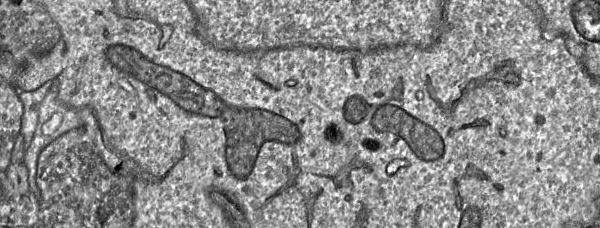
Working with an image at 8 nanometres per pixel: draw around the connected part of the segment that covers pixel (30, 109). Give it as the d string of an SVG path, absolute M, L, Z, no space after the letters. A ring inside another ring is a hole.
M47 81L34 91L19 91L18 93L23 104L20 133L24 139L24 149L31 144L38 123L41 103L52 84L52 81Z

